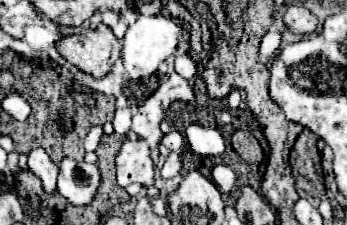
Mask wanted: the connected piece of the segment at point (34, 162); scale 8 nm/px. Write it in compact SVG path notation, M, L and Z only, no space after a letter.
M41 147L37 149L31 149L29 153L29 161L27 161L29 169L43 181L43 187L45 191L53 193L55 191L55 181L57 181L57 173L59 173L59 167L51 161L49 153Z

